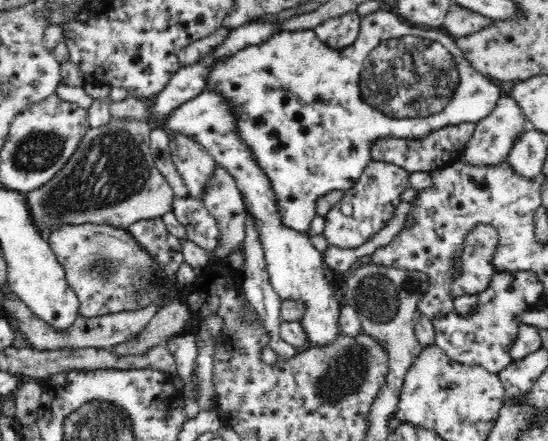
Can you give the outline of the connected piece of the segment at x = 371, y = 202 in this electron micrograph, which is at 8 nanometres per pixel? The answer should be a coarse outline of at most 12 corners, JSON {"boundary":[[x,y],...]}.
{"boundary":[[371,160],[324,216],[328,245],[351,250],[388,223],[406,170]]}

